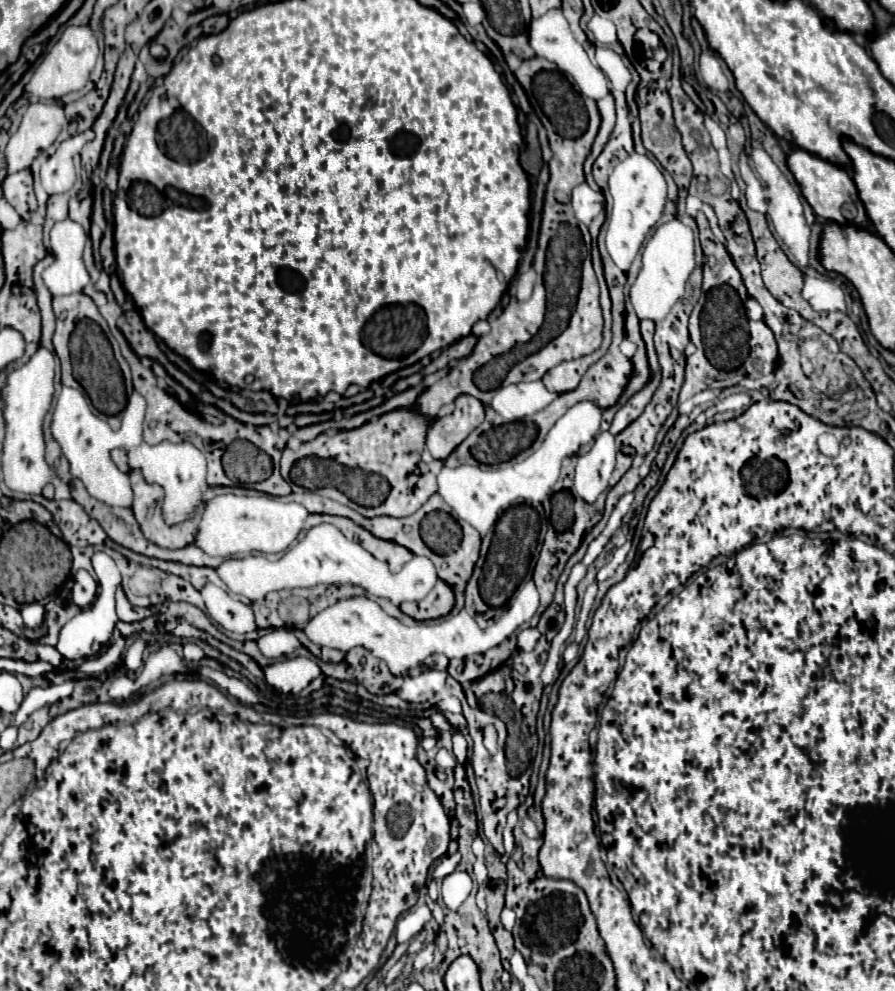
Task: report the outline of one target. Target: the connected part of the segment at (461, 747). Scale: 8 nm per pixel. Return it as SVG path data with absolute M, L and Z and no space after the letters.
M460 734L460 739L453 739L453 753L456 757L456 760L460 764L465 764L467 761L467 741L465 738Z

